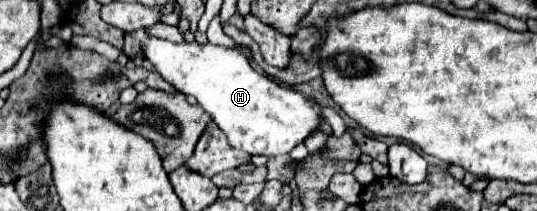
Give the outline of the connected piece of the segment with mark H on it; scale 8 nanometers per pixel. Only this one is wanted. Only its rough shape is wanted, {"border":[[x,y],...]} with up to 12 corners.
{"border":[[143,42],[251,156],[289,154],[319,106],[233,48]]}

